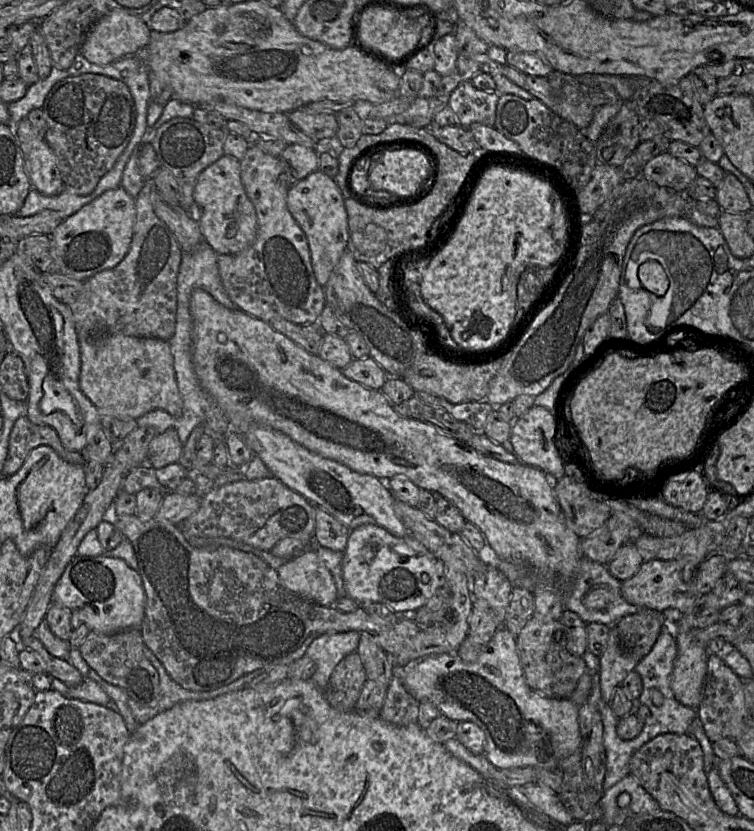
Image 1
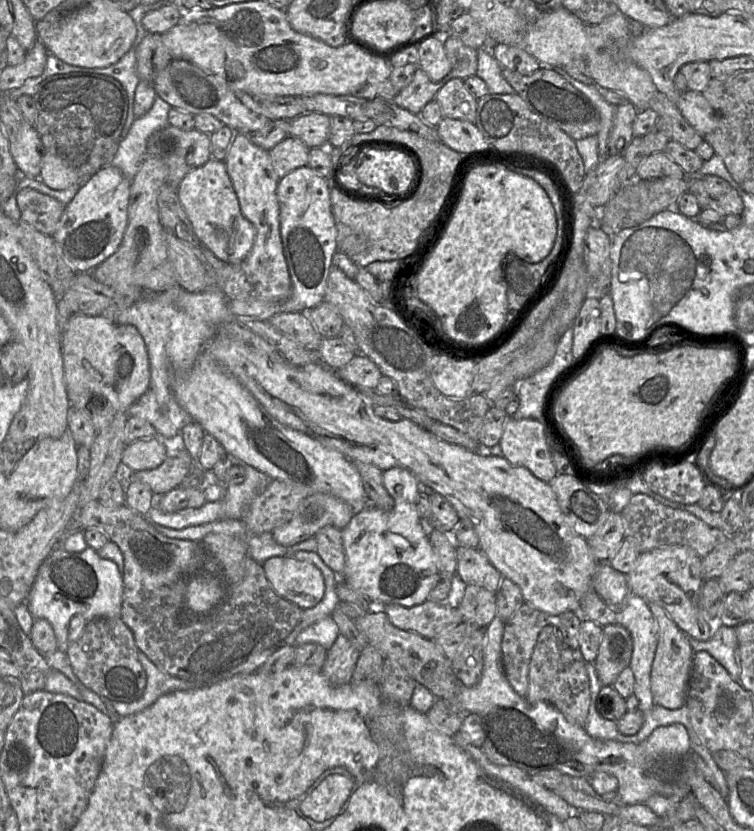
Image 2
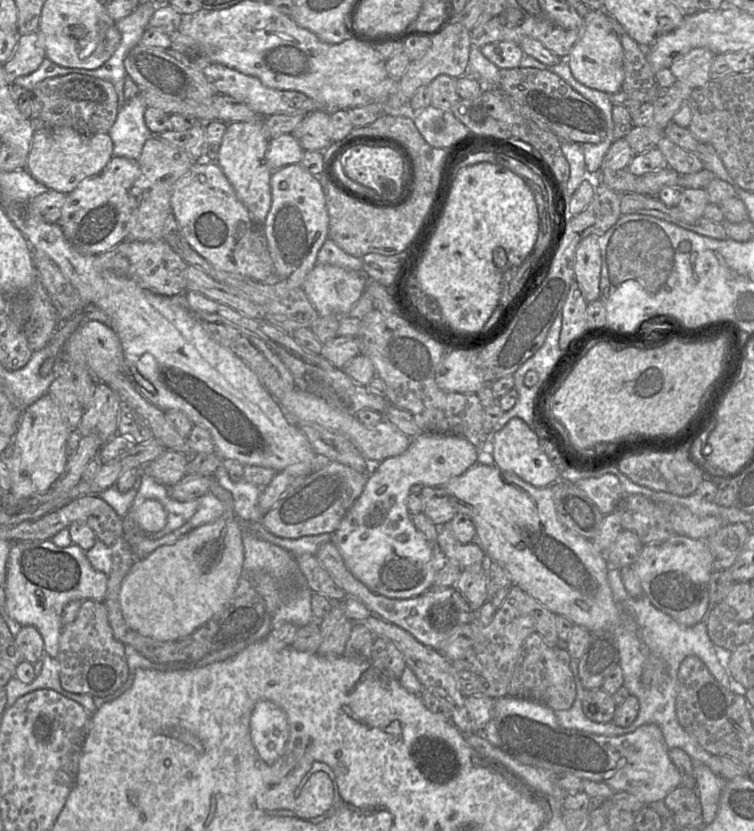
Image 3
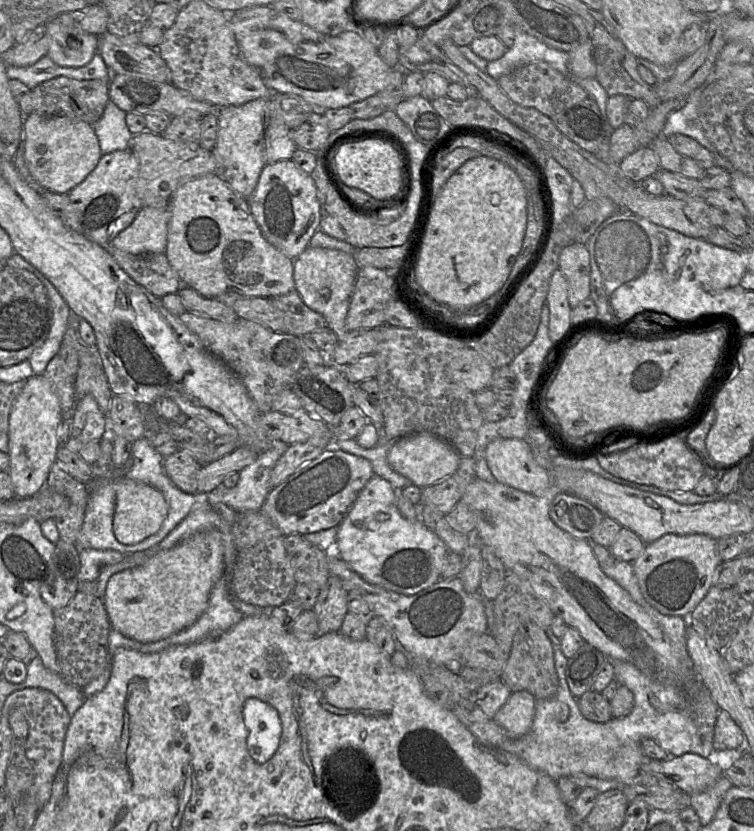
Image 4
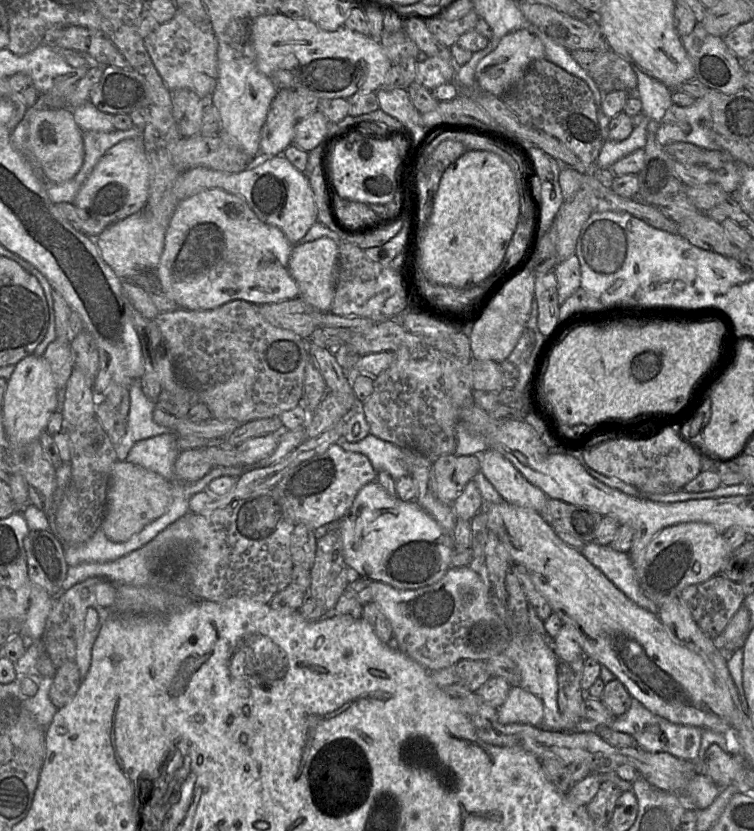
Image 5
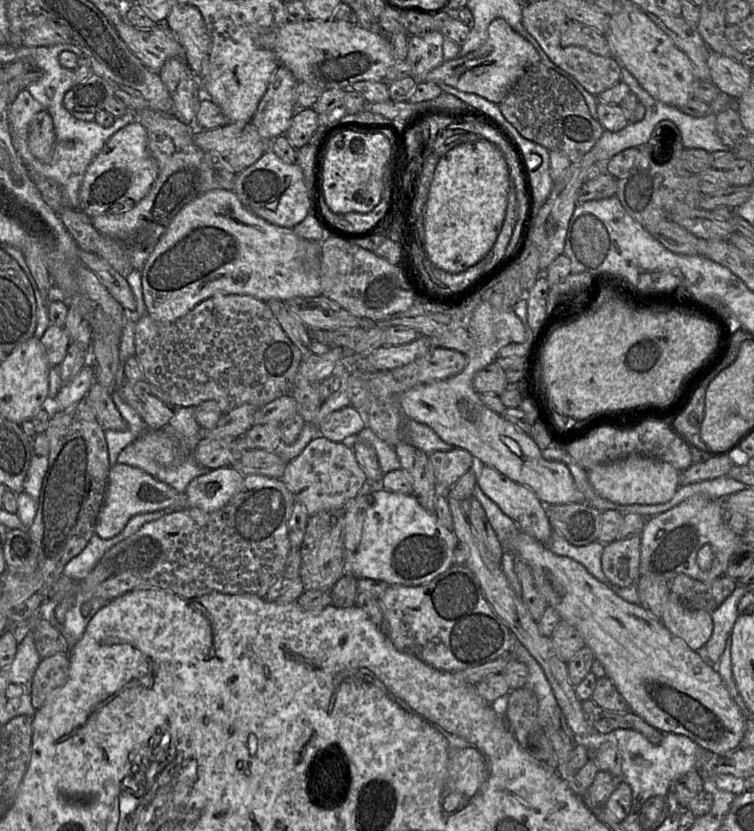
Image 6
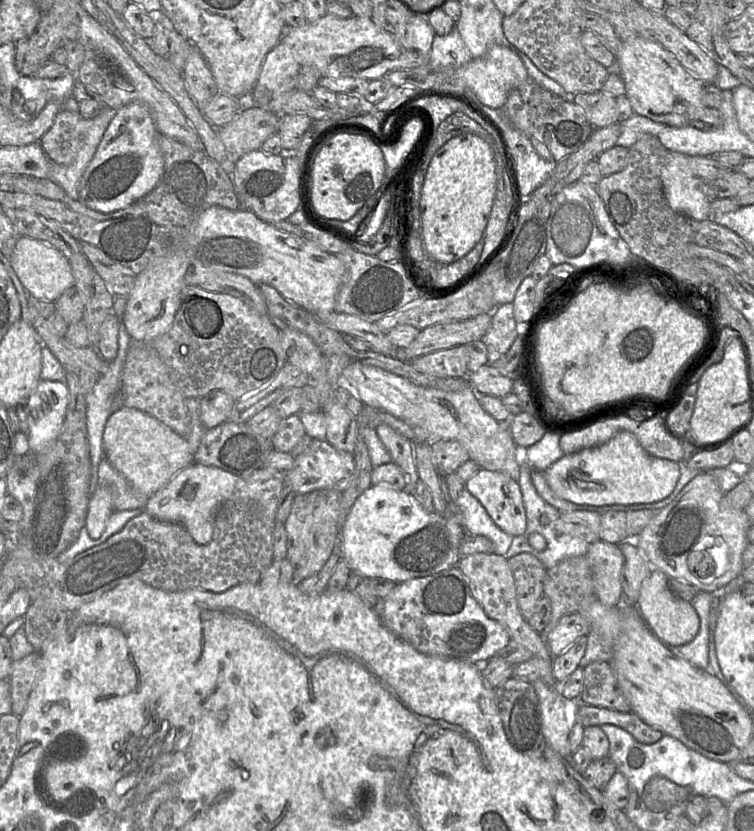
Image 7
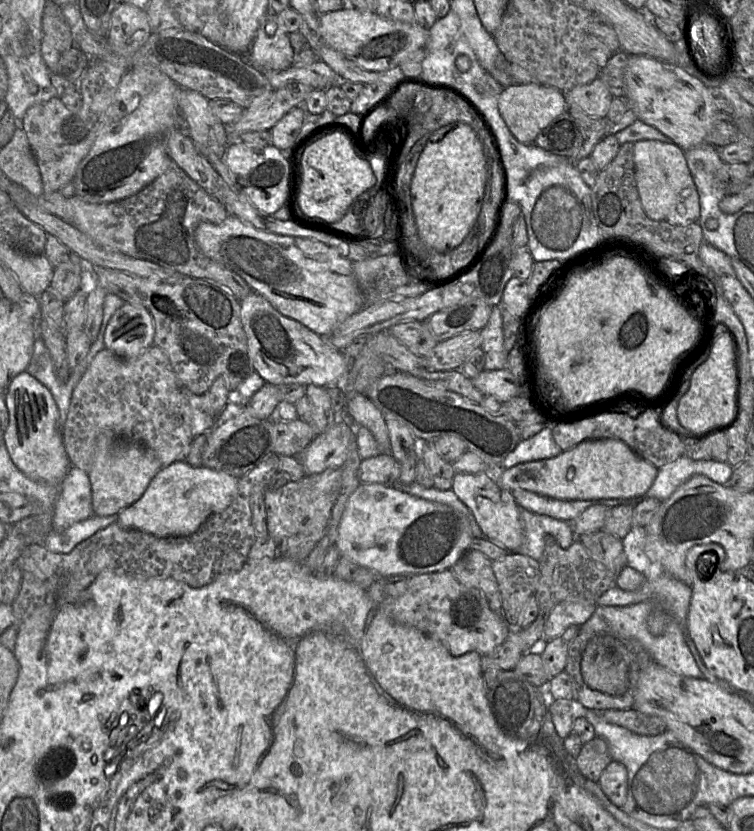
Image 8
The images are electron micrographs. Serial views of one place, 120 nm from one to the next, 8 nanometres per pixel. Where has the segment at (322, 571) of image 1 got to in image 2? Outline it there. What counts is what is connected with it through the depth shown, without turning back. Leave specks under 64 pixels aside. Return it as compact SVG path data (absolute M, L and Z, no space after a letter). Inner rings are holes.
M282 556L269 558L262 566L274 591L302 609L312 608L323 599L324 577L312 563Z

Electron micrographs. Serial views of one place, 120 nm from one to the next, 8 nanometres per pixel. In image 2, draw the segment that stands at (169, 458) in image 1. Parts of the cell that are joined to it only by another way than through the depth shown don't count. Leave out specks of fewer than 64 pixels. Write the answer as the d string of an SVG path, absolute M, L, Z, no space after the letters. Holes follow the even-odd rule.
M160 437L144 438L128 444L123 451L122 463L133 471L150 470L160 466L169 455L169 447L175 440Z

